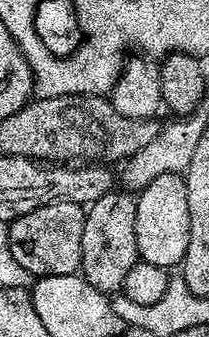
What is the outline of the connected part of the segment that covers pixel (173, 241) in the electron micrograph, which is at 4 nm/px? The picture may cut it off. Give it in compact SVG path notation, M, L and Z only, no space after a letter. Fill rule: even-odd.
M183 174L157 176L157 180L150 182L144 190L138 191L135 203L135 231L140 259L158 266L178 267L185 256L185 248L189 248L189 200L185 196Z

